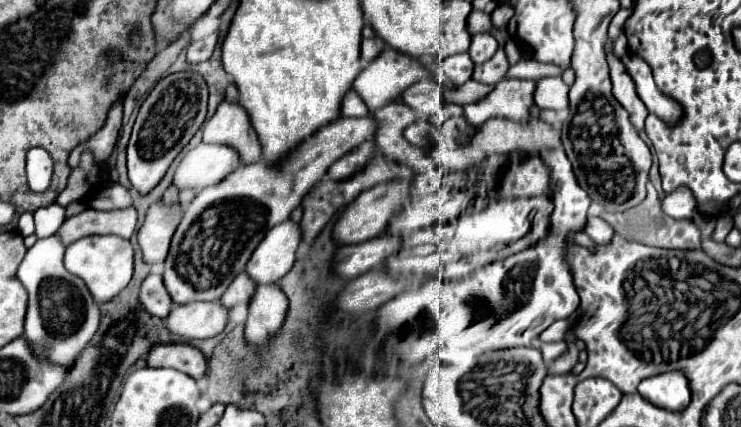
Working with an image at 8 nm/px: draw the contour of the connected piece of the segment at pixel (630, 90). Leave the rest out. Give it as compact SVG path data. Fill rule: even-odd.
M611 53L607 55L609 61L609 69L611 69L611 81L613 81L613 97L623 105L623 109L629 113L631 125L637 131L643 131L643 121L649 115L649 111L645 109L643 101L637 97L635 93L635 85L633 79L629 77L629 73L625 71L625 67L621 65L621 61L617 57L613 57Z

